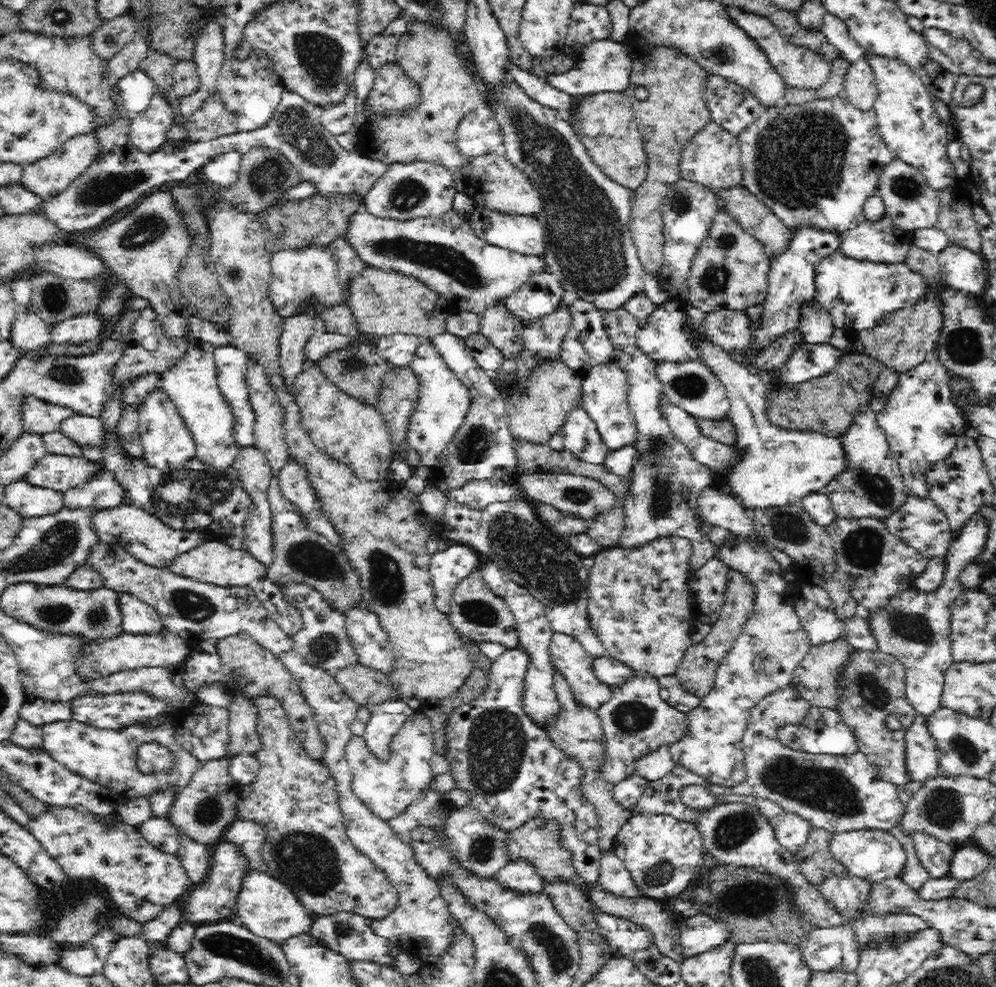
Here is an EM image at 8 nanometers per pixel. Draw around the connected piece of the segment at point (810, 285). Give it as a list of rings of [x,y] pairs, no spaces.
[[[802,223],[791,229],[787,245],[771,255],[768,273],[768,292],[764,304],[764,326],[756,332],[756,345],[767,343],[785,330],[798,326],[799,308],[803,302],[814,301],[816,295],[816,268],[828,256],[837,252],[844,234],[824,229],[816,223]]]

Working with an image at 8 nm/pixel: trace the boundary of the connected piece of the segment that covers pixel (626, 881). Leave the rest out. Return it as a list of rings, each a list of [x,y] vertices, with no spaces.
[[[612,851],[601,856],[599,883],[602,891],[618,898],[640,896],[630,872],[625,868],[624,862]]]

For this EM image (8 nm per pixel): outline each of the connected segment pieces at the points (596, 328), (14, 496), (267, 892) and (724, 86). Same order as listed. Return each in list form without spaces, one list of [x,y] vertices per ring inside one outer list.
[[[578,299],[568,306],[567,311],[569,312],[570,320],[561,344],[561,362],[565,364],[568,371],[576,373],[583,381],[598,366],[612,362],[615,347],[604,326],[604,310],[590,301]]]
[[[24,477],[5,486],[3,503],[25,517],[38,518],[60,512],[63,494],[50,488],[31,484]]]
[[[250,869],[242,875],[240,892],[232,914],[255,935],[270,937],[280,941],[280,944],[294,933],[310,933],[314,919],[290,888],[269,876],[263,869]]]
[[[709,75],[705,97],[712,113],[711,120],[736,136],[766,107],[752,89],[720,75]]]

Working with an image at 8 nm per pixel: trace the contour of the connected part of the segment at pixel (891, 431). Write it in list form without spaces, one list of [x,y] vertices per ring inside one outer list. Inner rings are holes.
[[[933,351],[925,362],[902,372],[897,386],[892,390],[891,402],[878,411],[879,423],[889,436],[890,450],[898,461],[901,475],[907,492],[917,496],[928,497],[928,486],[925,481],[926,471],[935,460],[946,458],[954,448],[958,435],[964,435],[968,427],[955,405],[952,392],[948,387],[947,373],[949,369],[941,362],[938,351]]]

